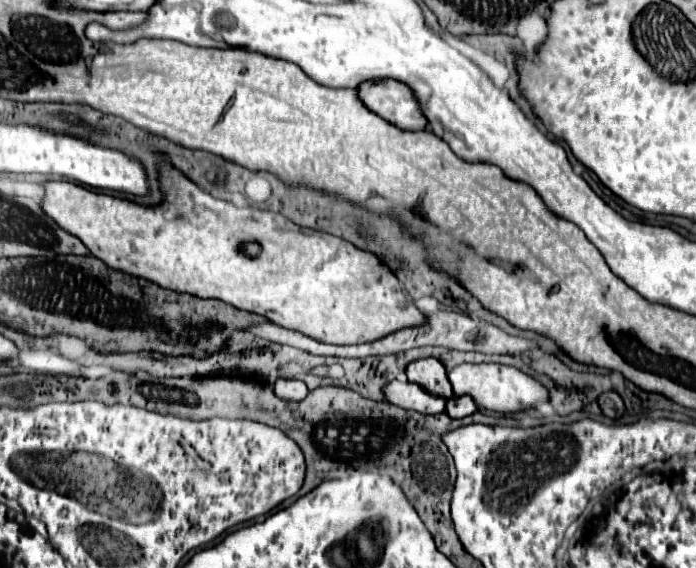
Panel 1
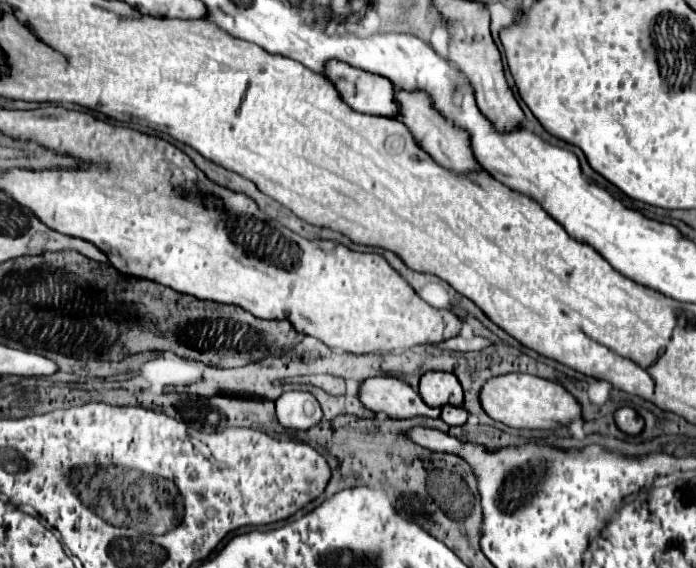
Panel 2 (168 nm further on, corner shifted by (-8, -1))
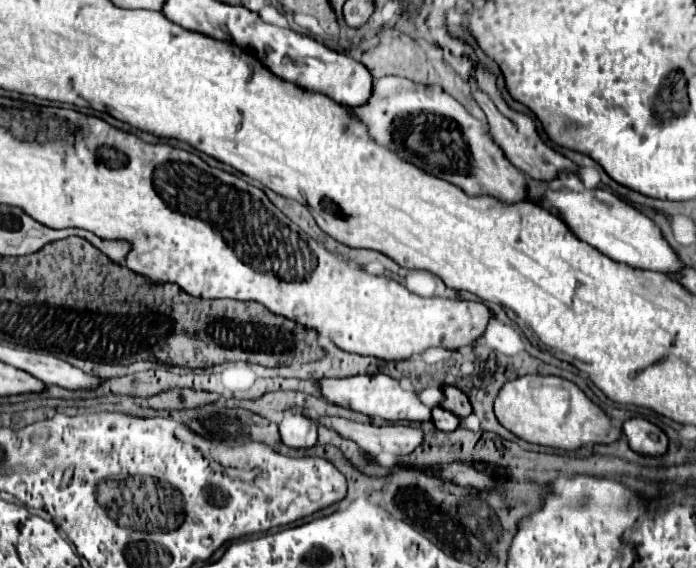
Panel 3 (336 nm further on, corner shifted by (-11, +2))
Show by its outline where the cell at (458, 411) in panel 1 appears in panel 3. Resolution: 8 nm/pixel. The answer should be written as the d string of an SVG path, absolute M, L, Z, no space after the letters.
M432 408L432 422L434 422L434 426L436 426L438 430L442 430L442 432L452 432L452 430L458 428L460 418L454 416L452 412L444 410L444 408Z

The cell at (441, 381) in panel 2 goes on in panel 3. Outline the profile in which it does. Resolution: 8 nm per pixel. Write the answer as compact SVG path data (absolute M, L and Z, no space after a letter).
M444 386L444 396L446 396L446 400L442 402L444 410L450 410L458 418L466 418L468 414L472 414L472 406L462 390L458 390L454 386Z

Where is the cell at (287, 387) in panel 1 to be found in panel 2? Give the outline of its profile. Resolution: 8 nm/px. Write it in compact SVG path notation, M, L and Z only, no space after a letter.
M287 391L275 405L281 425L289 429L309 429L323 417L319 401L309 391Z

